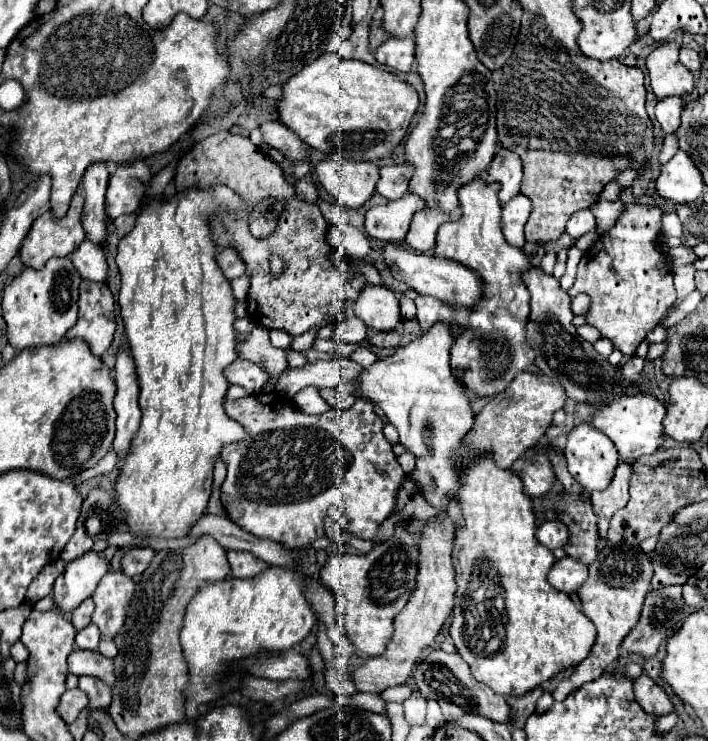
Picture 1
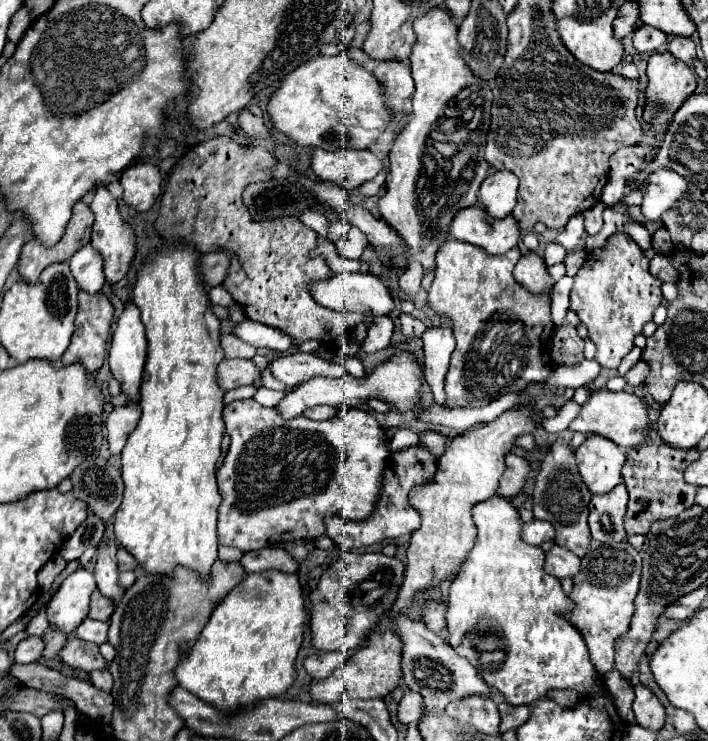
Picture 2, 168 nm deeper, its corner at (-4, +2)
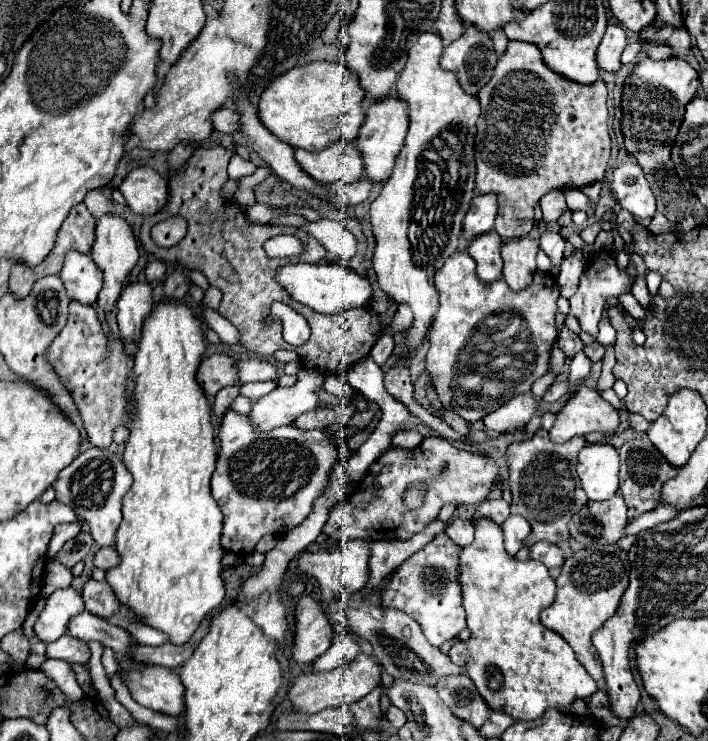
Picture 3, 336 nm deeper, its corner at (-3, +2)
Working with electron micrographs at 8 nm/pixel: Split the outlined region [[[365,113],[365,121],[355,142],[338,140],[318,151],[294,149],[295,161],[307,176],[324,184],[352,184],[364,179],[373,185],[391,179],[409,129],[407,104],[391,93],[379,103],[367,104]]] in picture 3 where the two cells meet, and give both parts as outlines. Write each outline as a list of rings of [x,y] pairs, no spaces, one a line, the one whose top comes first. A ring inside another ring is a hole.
[[[391,93],[387,99],[379,103],[367,104],[365,113],[365,121],[355,141],[357,150],[363,156],[364,180],[372,185],[384,184],[393,175],[409,129],[407,104]]]
[[[338,140],[318,151],[294,149],[294,158],[307,176],[324,184],[364,179],[363,156],[352,141]]]

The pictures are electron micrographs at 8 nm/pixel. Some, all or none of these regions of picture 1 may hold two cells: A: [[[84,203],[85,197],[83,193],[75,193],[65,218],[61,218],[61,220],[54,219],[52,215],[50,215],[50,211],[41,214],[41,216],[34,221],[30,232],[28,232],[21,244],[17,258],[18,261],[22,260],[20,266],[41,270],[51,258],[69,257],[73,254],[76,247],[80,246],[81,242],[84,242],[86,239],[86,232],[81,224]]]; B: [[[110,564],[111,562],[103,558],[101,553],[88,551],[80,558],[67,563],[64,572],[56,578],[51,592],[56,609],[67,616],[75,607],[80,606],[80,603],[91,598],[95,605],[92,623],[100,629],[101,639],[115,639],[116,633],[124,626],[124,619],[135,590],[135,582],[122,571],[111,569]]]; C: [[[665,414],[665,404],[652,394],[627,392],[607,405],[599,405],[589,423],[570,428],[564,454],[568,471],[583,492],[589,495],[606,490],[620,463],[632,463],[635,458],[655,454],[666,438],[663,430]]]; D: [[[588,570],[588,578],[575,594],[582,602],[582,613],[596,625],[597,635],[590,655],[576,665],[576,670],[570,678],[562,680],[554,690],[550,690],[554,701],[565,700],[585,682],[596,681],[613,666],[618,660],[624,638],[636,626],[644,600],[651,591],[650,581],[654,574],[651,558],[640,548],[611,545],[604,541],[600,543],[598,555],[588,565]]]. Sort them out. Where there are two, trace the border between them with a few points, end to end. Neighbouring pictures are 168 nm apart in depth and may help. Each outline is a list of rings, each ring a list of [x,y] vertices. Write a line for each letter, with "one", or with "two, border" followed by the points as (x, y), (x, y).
A: one
B: two, border (111, 569), (99, 580), (91, 597)
C: two, border (589, 424), (602, 432), (611, 441), (622, 461)
D: one

